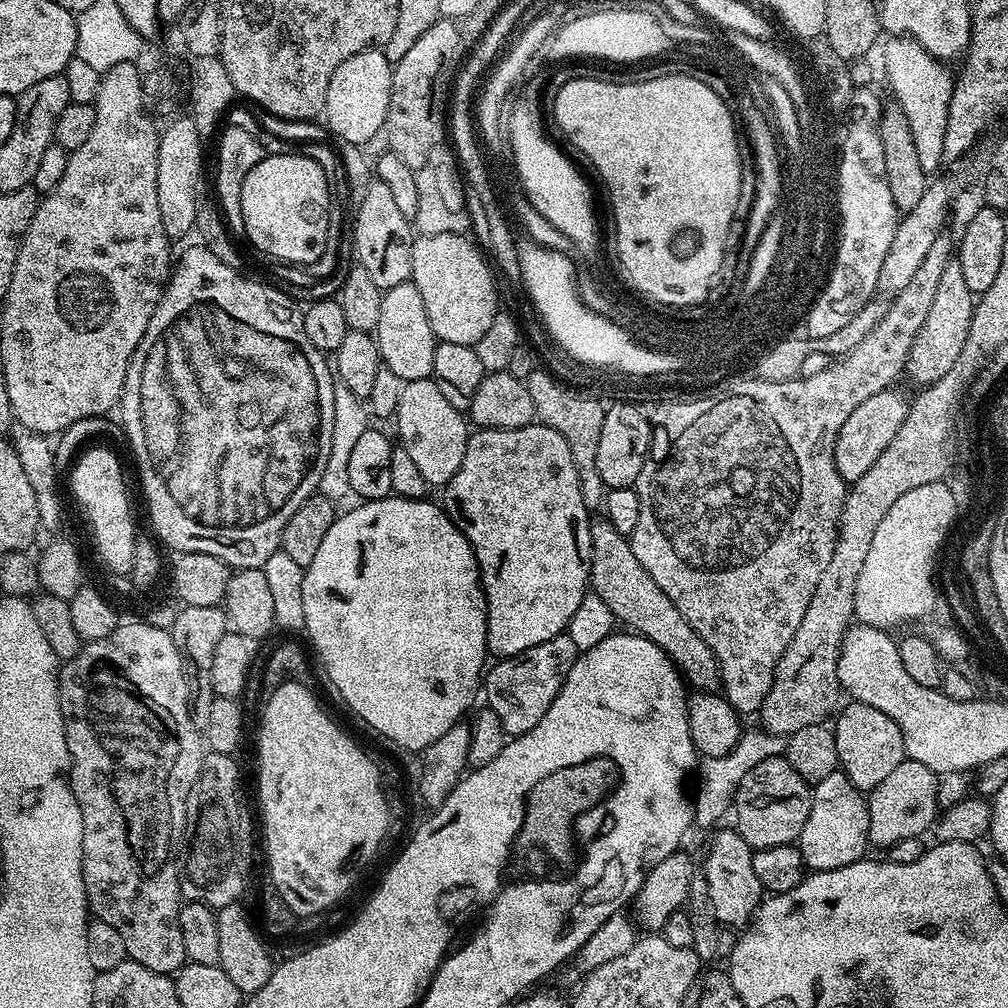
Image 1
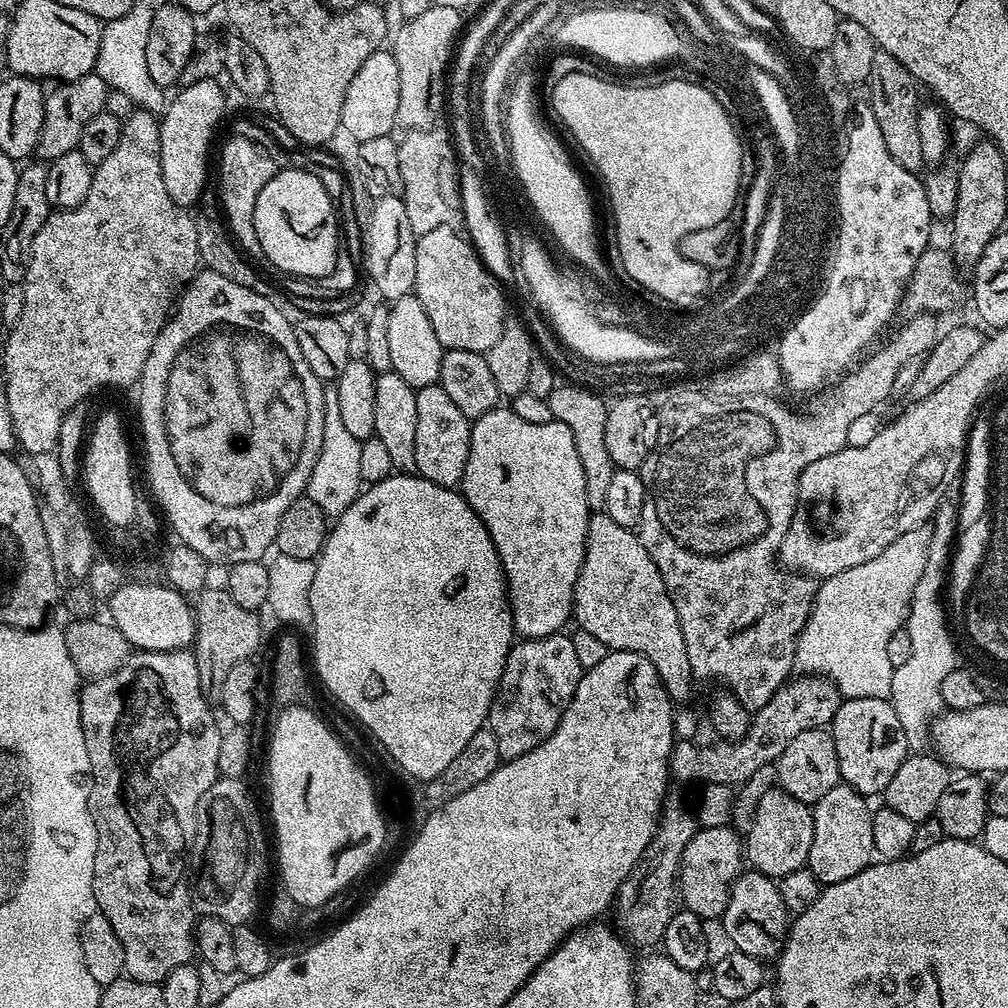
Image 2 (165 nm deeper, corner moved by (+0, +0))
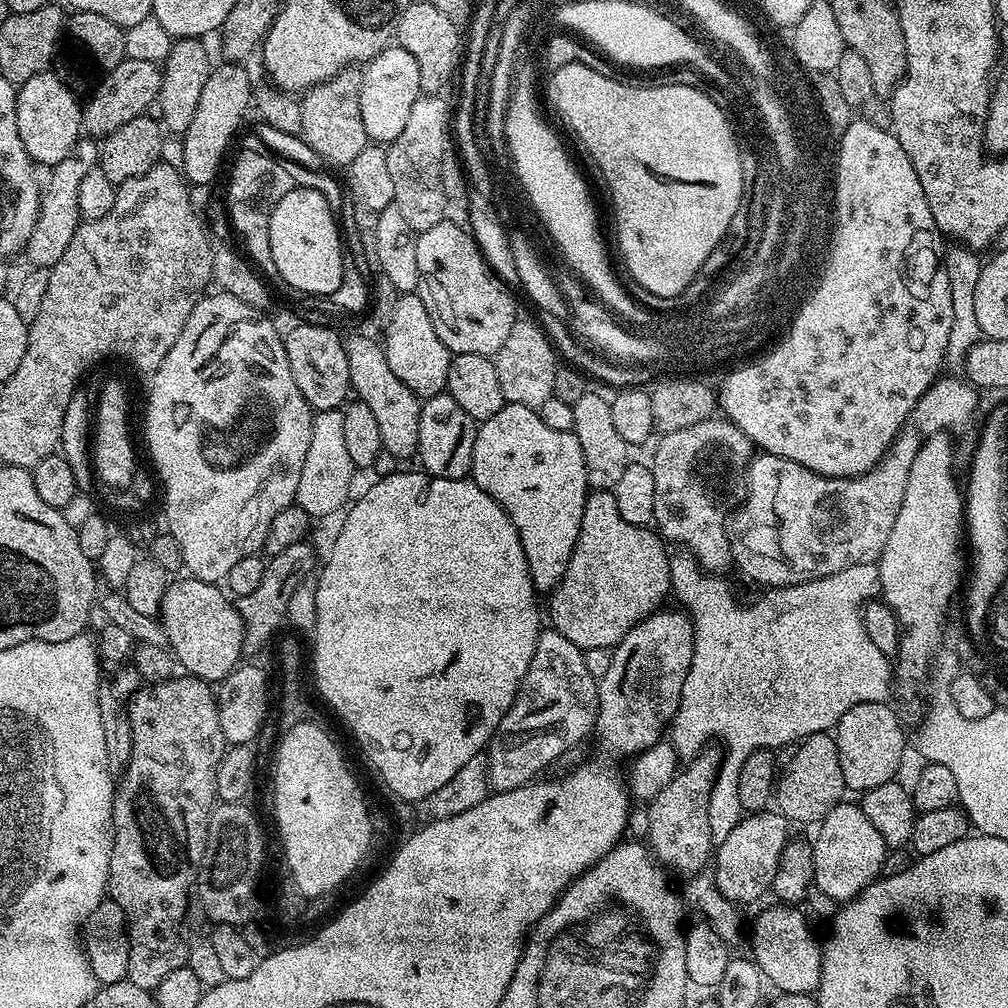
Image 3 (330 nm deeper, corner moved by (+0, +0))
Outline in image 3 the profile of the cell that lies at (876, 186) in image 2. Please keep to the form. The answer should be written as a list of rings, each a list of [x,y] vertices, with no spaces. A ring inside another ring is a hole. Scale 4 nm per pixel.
[[[853,119],[841,135],[844,158],[840,167],[841,218],[839,231],[836,233],[835,252],[830,254],[831,267],[828,267],[827,277],[822,280],[823,287],[815,293],[815,299],[806,302],[803,315],[800,315],[792,329],[791,339],[788,339],[787,344],[770,361],[756,365],[752,371],[743,371],[737,367],[725,378],[724,385],[718,388],[719,411],[734,426],[738,426],[738,430],[742,430],[742,434],[746,434],[746,438],[750,438],[761,453],[798,462],[820,476],[860,476],[869,472],[883,456],[888,455],[888,449],[900,435],[901,428],[907,424],[918,398],[922,398],[922,394],[926,394],[926,390],[930,390],[930,386],[941,375],[940,367],[943,369],[946,364],[946,342],[950,342],[950,325],[954,323],[954,306],[950,303],[950,278],[946,278],[944,269],[946,244],[943,244],[945,241],[942,233],[934,222],[934,214],[930,214],[926,194],[922,194],[922,182],[918,182],[918,174],[914,174],[910,158],[906,158],[906,150],[902,150],[898,138],[887,127],[879,128],[868,120]]]

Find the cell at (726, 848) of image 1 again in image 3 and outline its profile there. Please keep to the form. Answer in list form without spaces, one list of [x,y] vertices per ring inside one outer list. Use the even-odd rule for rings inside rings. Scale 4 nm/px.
[[[779,902],[773,903],[773,908],[768,908],[752,924],[752,953],[751,959],[755,967],[773,984],[780,988],[781,993],[802,994],[803,992],[812,994],[820,987],[820,967],[822,966],[821,941],[816,941],[813,925],[809,924],[808,919],[804,917],[803,911],[796,906],[785,906]]]

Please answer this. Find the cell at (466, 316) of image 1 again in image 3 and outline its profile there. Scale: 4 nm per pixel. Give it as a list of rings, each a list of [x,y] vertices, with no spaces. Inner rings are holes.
[[[438,222],[430,230],[416,238],[418,250],[418,286],[416,292],[422,298],[438,330],[438,338],[455,354],[482,354],[495,357],[496,351],[510,335],[510,326],[518,319],[513,289],[496,276],[487,264],[472,237],[463,224]]]

